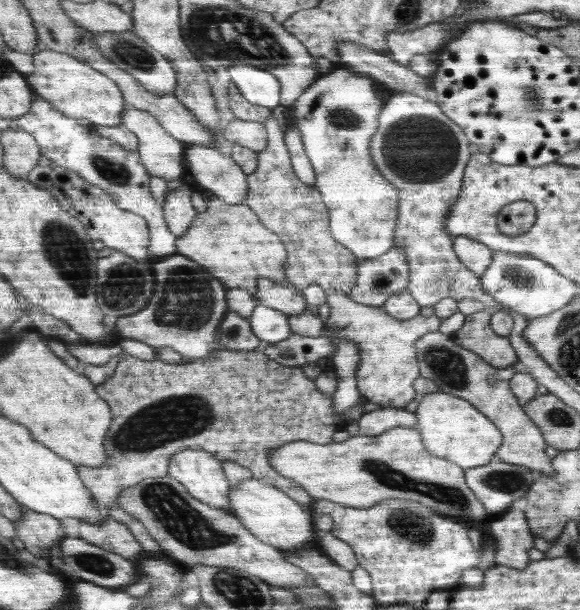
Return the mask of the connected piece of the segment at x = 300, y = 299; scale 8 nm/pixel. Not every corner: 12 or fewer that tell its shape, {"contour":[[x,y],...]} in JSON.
{"contour":[[258,279],[257,304],[288,316],[311,309],[294,286]]}

